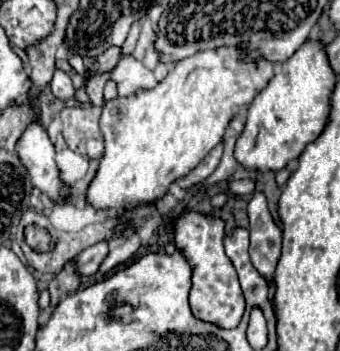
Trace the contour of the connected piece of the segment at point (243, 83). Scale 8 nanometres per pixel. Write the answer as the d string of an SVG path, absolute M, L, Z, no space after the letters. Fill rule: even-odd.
M218 47L198 51L174 65L174 69L152 89L136 91L128 97L116 97L104 103L100 129L104 133L106 151L98 173L88 187L88 203L96 209L118 209L122 203L158 199L168 185L192 171L222 139L228 123L236 115L236 107L248 105L274 75L274 63L264 57L248 57L244 47Z

